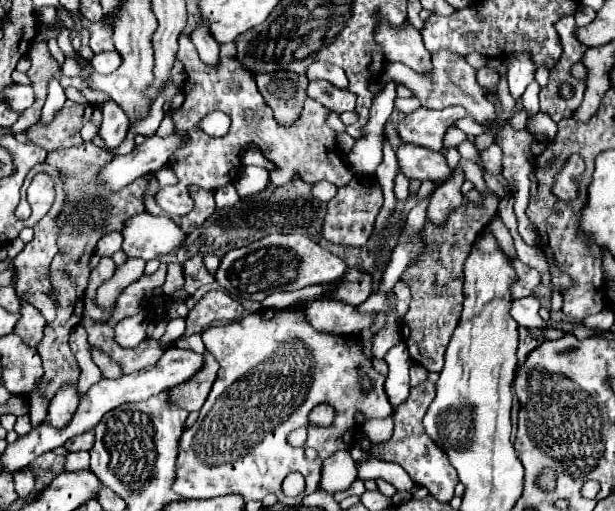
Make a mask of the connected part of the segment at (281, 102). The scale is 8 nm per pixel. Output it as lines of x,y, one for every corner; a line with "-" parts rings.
290,71
258,73
256,83
266,105
274,111
278,125
292,125
300,119
306,101
306,75

